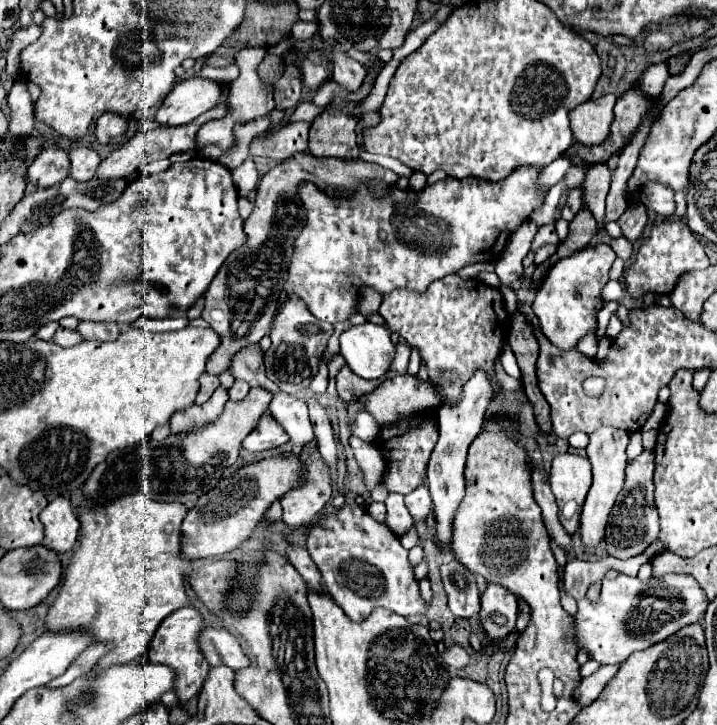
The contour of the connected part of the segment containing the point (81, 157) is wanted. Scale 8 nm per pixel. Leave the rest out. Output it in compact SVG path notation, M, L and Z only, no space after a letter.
M79 146L79 148L73 148L69 152L69 160L71 160L71 176L77 180L77 182L87 182L95 176L97 172L97 166L101 162L99 154L91 148L85 148L85 146Z

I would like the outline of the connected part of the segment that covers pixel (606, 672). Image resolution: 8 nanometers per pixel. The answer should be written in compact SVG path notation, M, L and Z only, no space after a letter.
M601 666L597 672L593 672L591 676L579 682L577 690L573 690L573 700L579 706L589 706L607 686L607 682L615 676L615 672L617 672L617 666Z

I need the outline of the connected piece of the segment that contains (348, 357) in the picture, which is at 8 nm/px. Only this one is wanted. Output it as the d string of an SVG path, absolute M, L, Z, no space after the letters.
M371 322L349 326L341 336L341 354L347 366L361 378L381 378L395 356L395 346L385 326Z

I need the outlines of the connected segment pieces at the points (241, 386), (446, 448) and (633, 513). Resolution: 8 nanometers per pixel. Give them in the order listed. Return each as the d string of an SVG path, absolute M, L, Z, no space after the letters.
M235 380L233 386L229 388L229 396L231 400L243 400L249 392L249 384L247 382L241 382L241 380Z
M477 370L473 378L465 384L463 398L455 406L441 406L437 412L437 424L439 424L439 440L431 452L429 464L427 464L427 486L433 498L433 508L437 516L437 536L443 544L449 544L451 540L451 524L453 524L453 514L463 500L465 494L465 458L471 442L477 438L483 426L485 410L489 402L495 398L495 390L491 388L491 382L485 372Z
M643 450L635 460L627 464L623 490L611 510L607 530L605 530L605 550L607 554L627 560L631 556L641 554L657 536L659 536L659 516L653 504L653 470L655 470L655 454Z

